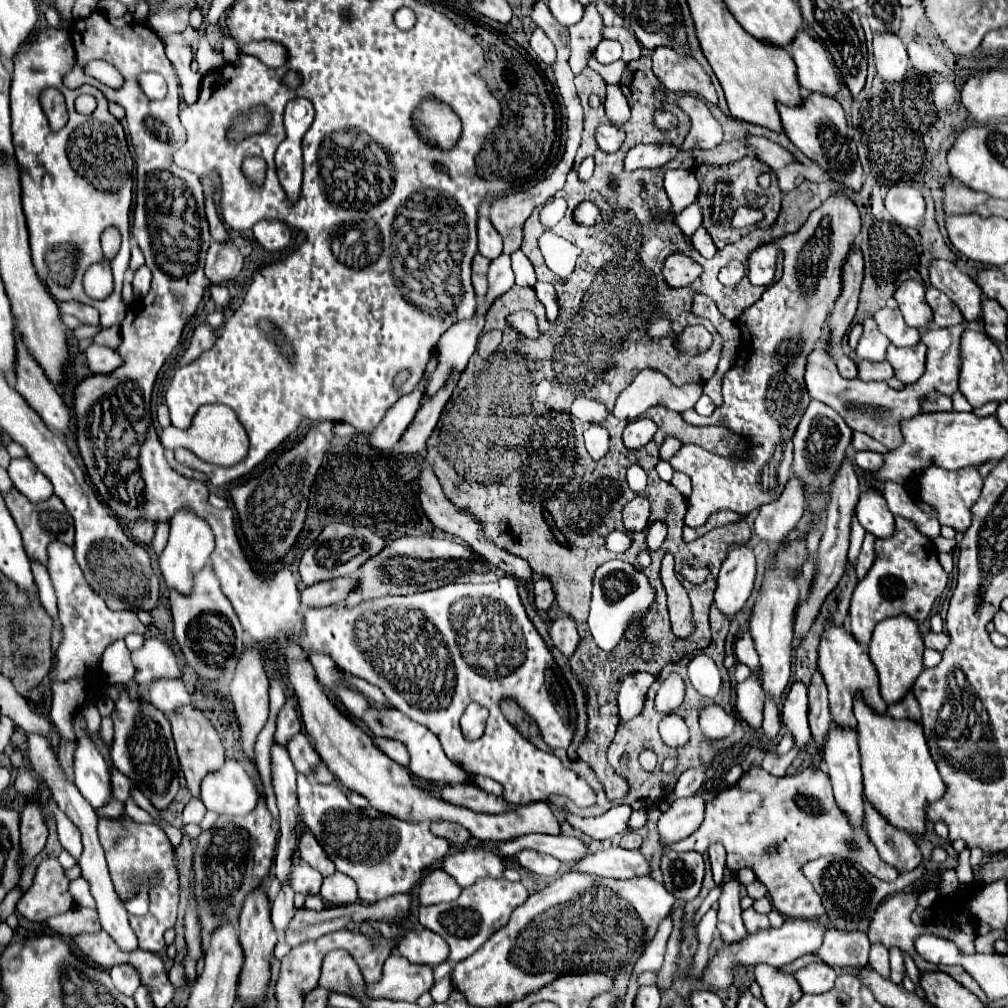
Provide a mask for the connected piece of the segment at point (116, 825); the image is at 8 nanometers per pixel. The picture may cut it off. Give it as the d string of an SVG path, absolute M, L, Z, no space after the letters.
M130 817L124 819L100 819L98 821L98 837L106 853L108 869L116 893L124 901L128 897L136 897L140 893L140 885L144 885L146 877L152 881L148 895L150 895L150 909L142 917L128 915L130 927L138 937L138 947L144 951L158 953L164 949L164 931L174 927L176 913L178 913L178 893L180 893L180 879L178 879L178 865L174 855L174 845L166 837L166 833L154 823L136 823Z

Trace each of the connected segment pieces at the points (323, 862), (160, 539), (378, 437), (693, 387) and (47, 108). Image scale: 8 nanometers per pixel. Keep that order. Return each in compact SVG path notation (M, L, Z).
M304 831L298 839L298 857L302 861L306 861L310 867L318 869L324 877L332 875L336 869L332 865L332 861L328 859L328 855L322 851L320 843L316 841L316 837L310 831Z
M158 523L156 525L156 535L154 535L154 541L152 541L152 551L156 555L160 555L166 547L166 541L168 541L168 525L166 523Z
M434 347L432 349L432 355L430 355L430 361L426 365L426 371L424 371L424 377L422 381L416 385L416 389L404 397L400 397L390 409L388 413L384 415L384 421L374 429L374 433L370 435L370 445L376 447L376 449L392 449L400 437L404 435L404 431L408 429L408 425L412 423L416 411L420 409L426 393L426 385L428 385L428 377L432 375L432 371L438 367L436 365L436 359L438 359L438 349Z
M646 369L646 371L640 371L636 379L618 395L618 401L612 413L618 419L626 419L626 415L632 415L632 421L634 421L648 407L656 403L666 403L666 407L678 409L676 413L684 413L682 401L684 401L684 409L688 411L694 407L700 395L702 395L700 383L688 383L684 387L674 387L662 373Z
M44 89L40 93L40 105L50 121L50 127L54 131L62 129L68 123L68 109L66 109L66 101L64 95L58 89Z

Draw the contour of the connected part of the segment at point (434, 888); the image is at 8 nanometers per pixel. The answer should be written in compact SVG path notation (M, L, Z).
M432 869L420 883L420 903L422 905L436 905L444 901L454 901L462 893L462 887L442 869Z

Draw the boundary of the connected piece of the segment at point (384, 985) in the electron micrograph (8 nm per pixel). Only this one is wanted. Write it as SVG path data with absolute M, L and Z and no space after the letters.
M390 955L384 963L384 977L376 985L368 985L368 995L414 1003L432 985L434 969L430 965L414 965L400 955Z

